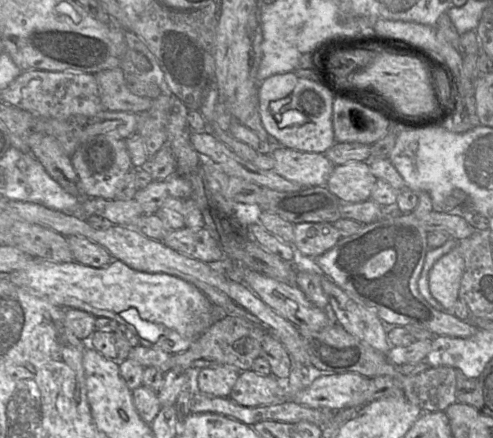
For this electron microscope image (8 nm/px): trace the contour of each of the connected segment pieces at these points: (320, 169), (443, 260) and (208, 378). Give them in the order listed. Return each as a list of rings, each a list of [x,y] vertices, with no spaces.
[[[284,146],[274,147],[271,152],[275,161],[273,171],[287,180],[301,185],[325,186],[335,165],[323,153],[304,152]]]
[[[458,245],[439,258],[429,273],[428,283],[432,296],[451,312],[459,300],[459,290],[464,272],[464,259]]]
[[[233,365],[202,368],[196,372],[196,390],[217,397],[229,397],[240,370]]]

